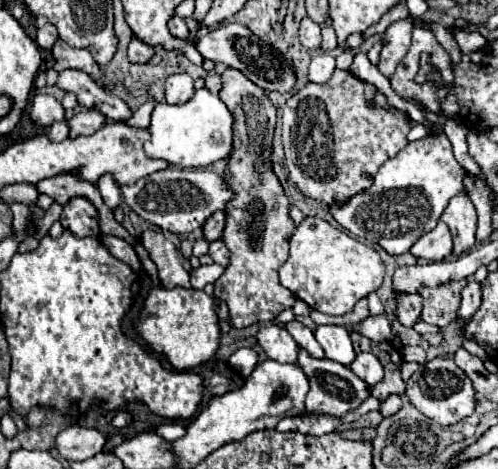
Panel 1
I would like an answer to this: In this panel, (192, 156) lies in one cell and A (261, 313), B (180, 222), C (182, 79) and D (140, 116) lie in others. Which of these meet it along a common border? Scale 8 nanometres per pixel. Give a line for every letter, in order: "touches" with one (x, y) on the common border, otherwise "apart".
A: touches (232, 125)
B: touches (187, 167)
C: touches (180, 103)
D: touches (151, 114)

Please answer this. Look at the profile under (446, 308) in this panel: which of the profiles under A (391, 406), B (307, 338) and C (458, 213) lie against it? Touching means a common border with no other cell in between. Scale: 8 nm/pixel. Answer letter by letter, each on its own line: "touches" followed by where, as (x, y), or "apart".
A: apart
B: apart
C: apart

